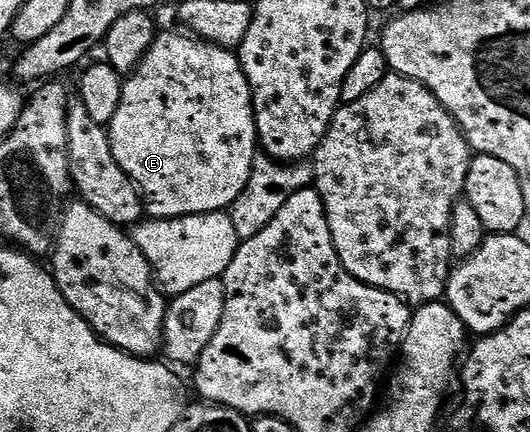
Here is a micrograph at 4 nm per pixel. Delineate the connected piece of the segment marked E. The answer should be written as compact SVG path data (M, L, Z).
M161 31L157 35L146 58L142 58L136 71L125 79L118 114L114 114L111 124L107 125L118 166L126 170L139 188L145 213L158 220L207 216L230 209L242 194L250 178L252 160L258 153L252 91L239 55L180 32Z

